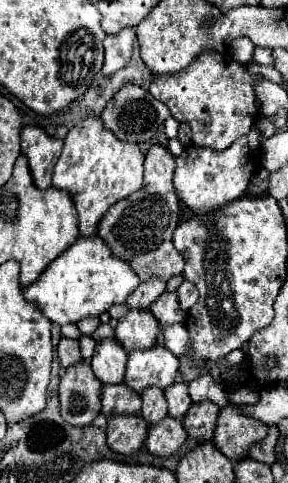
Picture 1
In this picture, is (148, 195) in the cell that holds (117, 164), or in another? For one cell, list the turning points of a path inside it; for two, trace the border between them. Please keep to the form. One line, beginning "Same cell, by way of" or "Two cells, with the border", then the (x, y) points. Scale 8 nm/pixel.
Two cells, with the border (96, 235), (99, 222), (109, 211), (109, 208), (119, 200), (134, 194), (143, 187), (145, 155)

